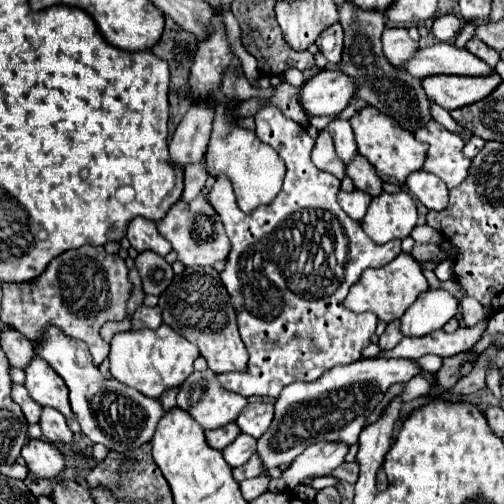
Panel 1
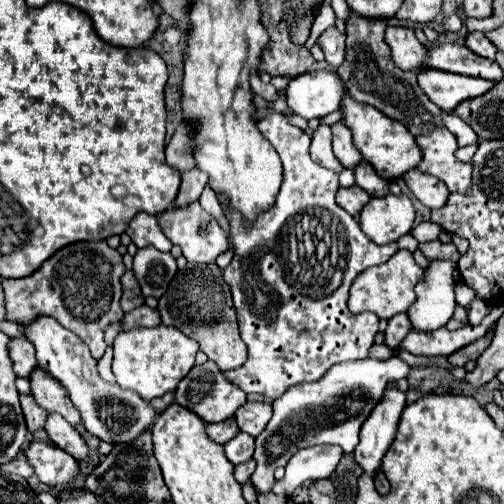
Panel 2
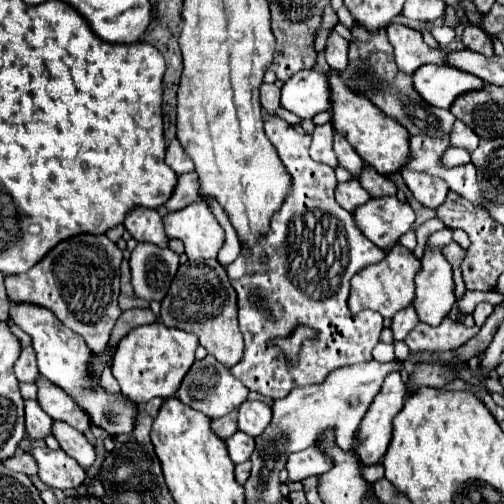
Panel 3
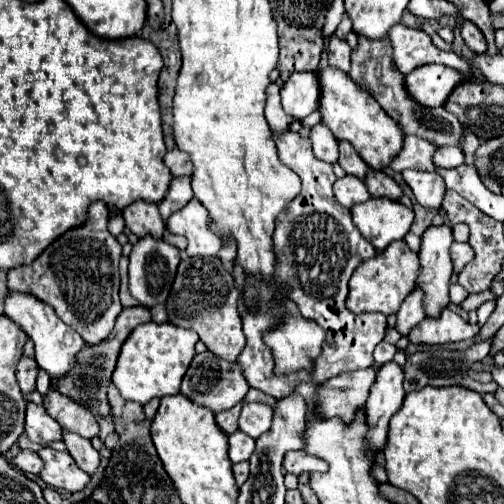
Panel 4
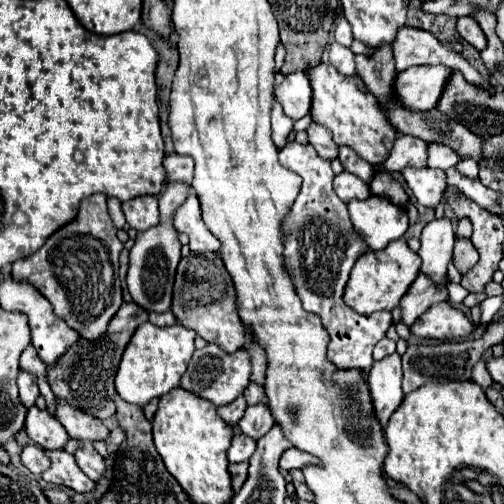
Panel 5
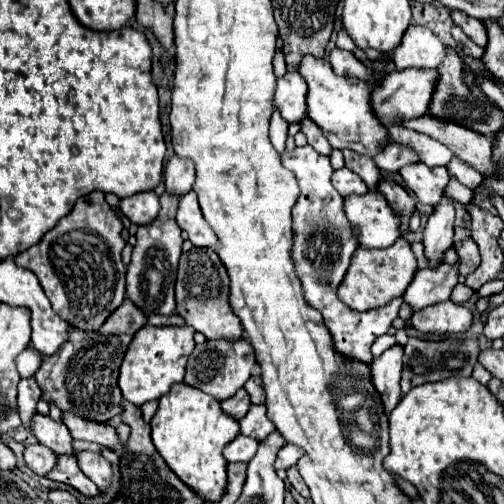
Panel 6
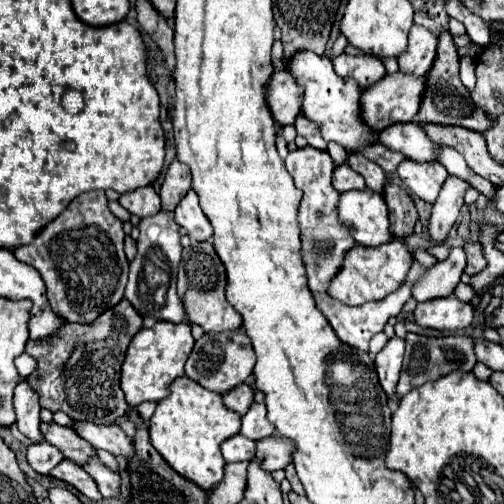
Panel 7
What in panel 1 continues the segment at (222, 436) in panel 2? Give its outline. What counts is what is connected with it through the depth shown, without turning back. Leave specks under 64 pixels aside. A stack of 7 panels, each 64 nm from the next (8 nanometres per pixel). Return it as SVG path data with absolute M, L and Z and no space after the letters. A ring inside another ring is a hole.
M232 422L232 424L226 424L218 430L208 430L206 432L206 442L216 450L224 450L228 444L232 444L236 440L238 434L240 434L240 428Z

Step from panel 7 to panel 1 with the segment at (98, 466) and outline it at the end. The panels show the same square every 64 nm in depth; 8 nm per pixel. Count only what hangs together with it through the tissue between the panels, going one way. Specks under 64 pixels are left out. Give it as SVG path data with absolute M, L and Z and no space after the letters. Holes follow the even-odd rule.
M42 408L40 428L42 428L42 434L50 442L72 442L72 438L74 438L74 434L70 432L70 428L66 424L66 418L54 408Z

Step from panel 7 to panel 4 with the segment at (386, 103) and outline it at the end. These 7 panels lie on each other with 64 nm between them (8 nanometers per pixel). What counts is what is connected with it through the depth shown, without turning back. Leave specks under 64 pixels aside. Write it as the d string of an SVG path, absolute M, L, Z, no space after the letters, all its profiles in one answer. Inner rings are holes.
M432 64L420 66L406 76L410 96L428 108L444 106L444 100L448 100L452 88L466 80L474 80L474 76L464 76L462 72L456 72L456 68Z

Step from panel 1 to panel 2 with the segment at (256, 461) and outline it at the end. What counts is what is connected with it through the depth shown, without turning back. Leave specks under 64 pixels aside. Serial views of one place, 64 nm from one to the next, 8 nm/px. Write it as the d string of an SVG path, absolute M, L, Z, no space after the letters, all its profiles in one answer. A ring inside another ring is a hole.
M252 458L252 460L248 460L248 462L244 462L244 464L240 464L240 466L234 468L234 478L236 478L240 484L244 484L244 482L252 476L254 470L256 470L256 462L254 462L254 458Z

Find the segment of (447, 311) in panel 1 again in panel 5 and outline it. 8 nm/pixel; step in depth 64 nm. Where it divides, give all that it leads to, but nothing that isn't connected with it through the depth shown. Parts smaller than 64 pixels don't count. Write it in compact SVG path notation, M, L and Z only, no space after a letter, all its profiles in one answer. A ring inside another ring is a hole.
M432 220L424 226L422 246L418 256L422 258L422 272L434 282L434 286L442 286L448 280L448 264L452 260L452 248L456 242L450 220Z

